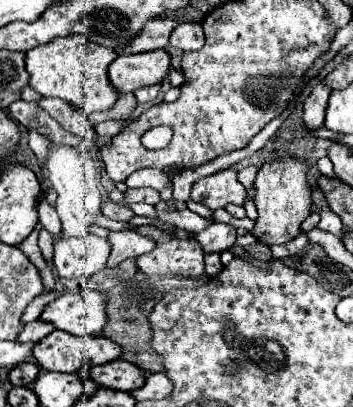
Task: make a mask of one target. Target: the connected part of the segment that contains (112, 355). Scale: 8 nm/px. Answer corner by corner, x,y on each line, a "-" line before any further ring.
55,330
49,336
45,336
41,342
37,342
33,350
37,364
45,370
55,370
55,372
77,372
79,368
101,366
111,360
117,360
121,354
123,348
105,336
73,336
61,330

